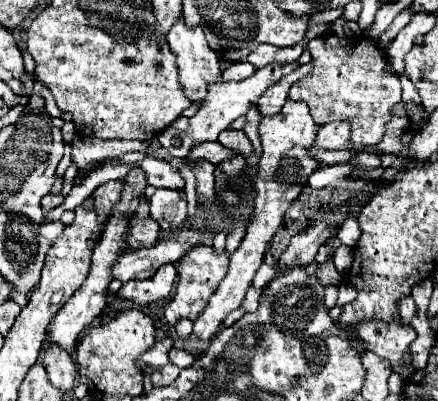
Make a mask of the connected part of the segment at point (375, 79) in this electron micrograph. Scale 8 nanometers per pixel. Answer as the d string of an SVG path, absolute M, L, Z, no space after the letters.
M326 34L312 38L308 48L316 66L308 76L292 84L290 98L304 100L318 124L328 124L332 120L350 120L352 146L356 148L358 158L358 166L352 176L362 176L364 168L380 166L380 160L376 160L376 152L370 150L370 146L380 142L390 110L400 102L402 88L396 78L386 74L388 62L378 44L368 42L364 36L340 38L336 34Z

